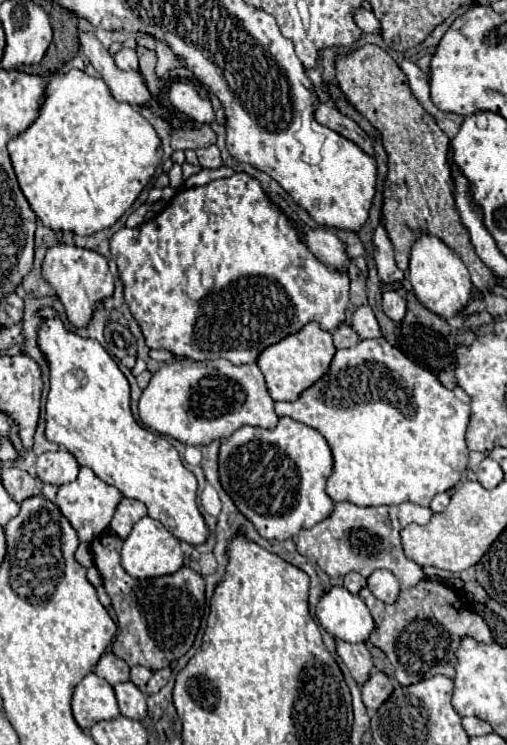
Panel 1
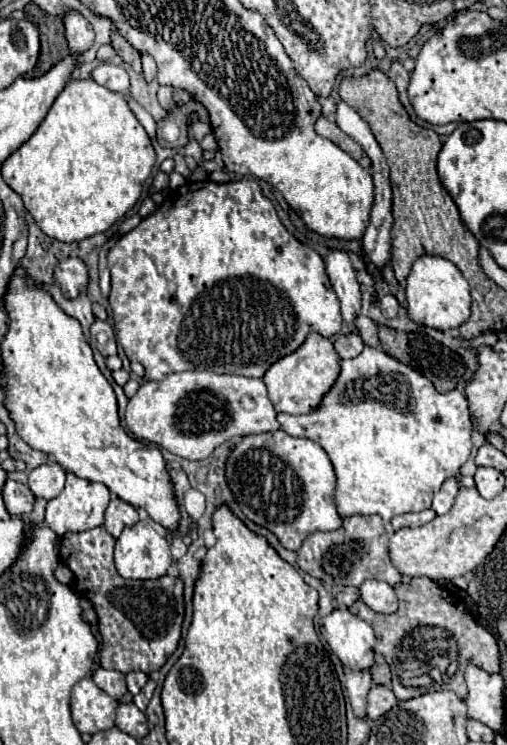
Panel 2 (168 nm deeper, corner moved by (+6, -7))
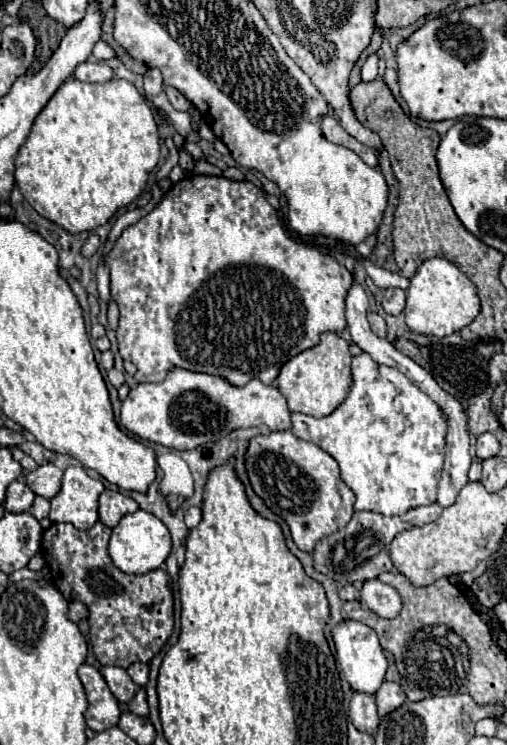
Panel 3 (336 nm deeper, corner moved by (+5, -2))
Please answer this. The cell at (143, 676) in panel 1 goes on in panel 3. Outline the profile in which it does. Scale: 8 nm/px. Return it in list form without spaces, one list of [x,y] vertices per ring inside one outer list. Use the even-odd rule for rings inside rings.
[[[138,662],[138,664],[132,664],[128,668],[128,674],[130,674],[130,678],[134,680],[136,686],[146,686],[146,682],[148,682],[148,670],[150,670],[148,664]]]

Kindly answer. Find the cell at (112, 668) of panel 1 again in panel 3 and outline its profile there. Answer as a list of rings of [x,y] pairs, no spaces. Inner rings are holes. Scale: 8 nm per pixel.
[[[102,666],[100,672],[102,672],[108,688],[112,690],[112,694],[120,702],[130,702],[130,698],[136,694],[138,686],[130,680],[128,672],[124,668],[118,668],[118,666]]]

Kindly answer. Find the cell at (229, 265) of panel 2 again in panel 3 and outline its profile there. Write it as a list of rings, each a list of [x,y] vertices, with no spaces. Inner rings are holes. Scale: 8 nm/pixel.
[[[188,176],[174,184],[162,198],[162,202],[142,216],[136,224],[128,226],[120,238],[116,240],[114,248],[108,254],[110,262],[110,290],[112,298],[116,300],[120,308],[120,326],[116,330],[118,336],[118,348],[120,356],[124,360],[132,360],[138,368],[136,372],[136,382],[162,382],[168,374],[170,368],[186,368],[186,370],[198,370],[206,374],[216,374],[226,378],[234,386],[244,386],[246,382],[258,378],[264,384],[272,384],[282,368],[292,356],[312,348],[318,344],[322,332],[342,332],[346,328],[346,318],[344,318],[344,296],[352,284],[352,276],[348,272],[348,278],[344,280],[344,268],[328,254],[318,252],[312,246],[306,246],[302,242],[296,242],[294,238],[288,236],[284,230],[276,210],[270,206],[266,200],[266,194],[250,180],[228,180],[224,176]]]

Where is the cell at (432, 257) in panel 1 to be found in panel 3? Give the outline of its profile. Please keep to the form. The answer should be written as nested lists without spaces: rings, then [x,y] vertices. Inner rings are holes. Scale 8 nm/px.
[[[428,258],[418,266],[416,276],[410,280],[406,298],[406,324],[412,332],[448,336],[470,324],[480,312],[480,300],[468,276],[446,258]]]

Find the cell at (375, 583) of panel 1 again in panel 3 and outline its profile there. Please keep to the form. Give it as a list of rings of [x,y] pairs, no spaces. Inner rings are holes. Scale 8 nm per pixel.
[[[374,578],[364,582],[360,590],[360,604],[382,618],[394,618],[402,608],[402,598],[390,584],[384,584]]]

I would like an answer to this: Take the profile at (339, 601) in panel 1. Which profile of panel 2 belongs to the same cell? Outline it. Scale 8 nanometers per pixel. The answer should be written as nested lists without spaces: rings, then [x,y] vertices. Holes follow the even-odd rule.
[[[335,609],[329,617],[321,619],[321,635],[329,643],[331,651],[339,657],[343,667],[369,671],[373,665],[373,647],[375,647],[375,633],[369,623],[359,619],[347,609]]]

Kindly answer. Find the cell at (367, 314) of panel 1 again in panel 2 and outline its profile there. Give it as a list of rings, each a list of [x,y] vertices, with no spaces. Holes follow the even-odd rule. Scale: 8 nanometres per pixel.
[[[359,315],[357,317],[357,329],[359,329],[359,335],[363,339],[365,345],[369,347],[379,347],[379,335],[377,335],[377,325],[375,321],[371,321],[369,317],[365,315]]]

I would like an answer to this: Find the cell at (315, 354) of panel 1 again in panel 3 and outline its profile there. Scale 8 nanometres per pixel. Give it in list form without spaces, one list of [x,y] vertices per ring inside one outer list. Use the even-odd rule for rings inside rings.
[[[324,332],[320,344],[290,358],[276,378],[276,386],[288,402],[290,412],[308,414],[314,418],[328,416],[346,398],[350,390],[350,352],[348,342],[334,332]]]

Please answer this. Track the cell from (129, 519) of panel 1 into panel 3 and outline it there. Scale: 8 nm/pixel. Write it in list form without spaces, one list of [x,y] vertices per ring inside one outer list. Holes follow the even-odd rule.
[[[104,490],[100,494],[98,514],[100,514],[100,522],[106,524],[108,528],[114,528],[122,516],[132,514],[136,510],[138,510],[138,504],[130,496],[120,494],[118,490]]]

